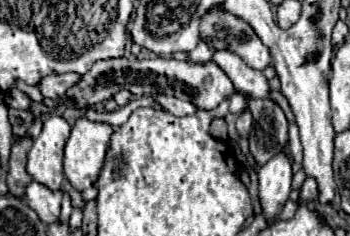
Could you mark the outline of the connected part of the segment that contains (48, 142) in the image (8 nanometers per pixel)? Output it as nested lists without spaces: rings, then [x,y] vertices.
[[[49,115],[27,155],[27,173],[53,191],[61,189],[63,183],[63,147],[69,133],[71,125],[63,117]]]

